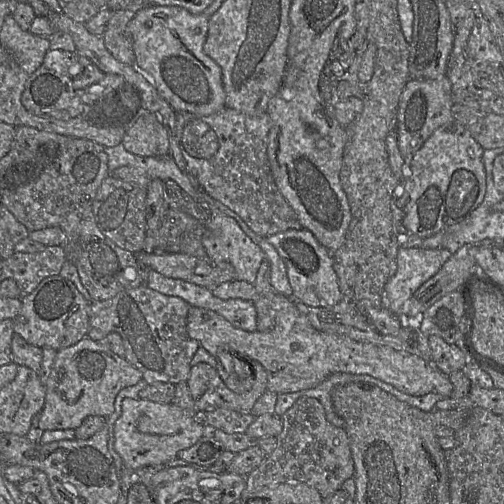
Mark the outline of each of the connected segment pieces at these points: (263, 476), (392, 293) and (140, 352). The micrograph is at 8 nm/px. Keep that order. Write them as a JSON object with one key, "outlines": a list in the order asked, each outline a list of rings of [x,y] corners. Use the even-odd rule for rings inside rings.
{"outlines":[[[[300,397],[281,420],[283,429],[276,437],[274,451],[246,476],[246,488],[241,497],[285,482],[303,482],[325,498],[354,476],[355,466],[347,433],[343,427],[334,426],[327,420],[324,407],[316,398]]],[[[400,246],[397,253],[396,273],[385,285],[385,306],[394,314],[404,317],[404,306],[413,294],[433,277],[451,257],[448,249],[406,248]]],[[[141,284],[138,287],[120,291],[114,297],[102,301],[90,301],[88,306],[89,330],[88,337],[99,341],[109,333],[116,332],[122,337],[125,358],[142,373],[147,384],[172,383],[187,381],[194,357],[200,344],[187,332],[187,315],[190,304],[177,296],[162,294]]]]}

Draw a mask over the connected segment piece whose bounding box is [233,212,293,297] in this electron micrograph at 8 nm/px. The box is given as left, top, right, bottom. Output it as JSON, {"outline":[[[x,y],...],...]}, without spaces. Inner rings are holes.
{"outline":[[[234,212],[235,219],[245,234],[257,244],[265,253],[270,264],[270,283],[274,291],[286,297],[292,297],[293,291],[289,283],[287,270],[284,261],[279,256],[277,250],[267,241],[266,237],[256,234],[243,219]]]}

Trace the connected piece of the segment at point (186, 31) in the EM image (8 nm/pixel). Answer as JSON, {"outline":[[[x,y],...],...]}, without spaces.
{"outline":[[[150,5],[138,10],[128,23],[135,66],[150,77],[159,95],[175,112],[207,116],[225,107],[222,70],[204,52],[209,18],[178,6]]]}

